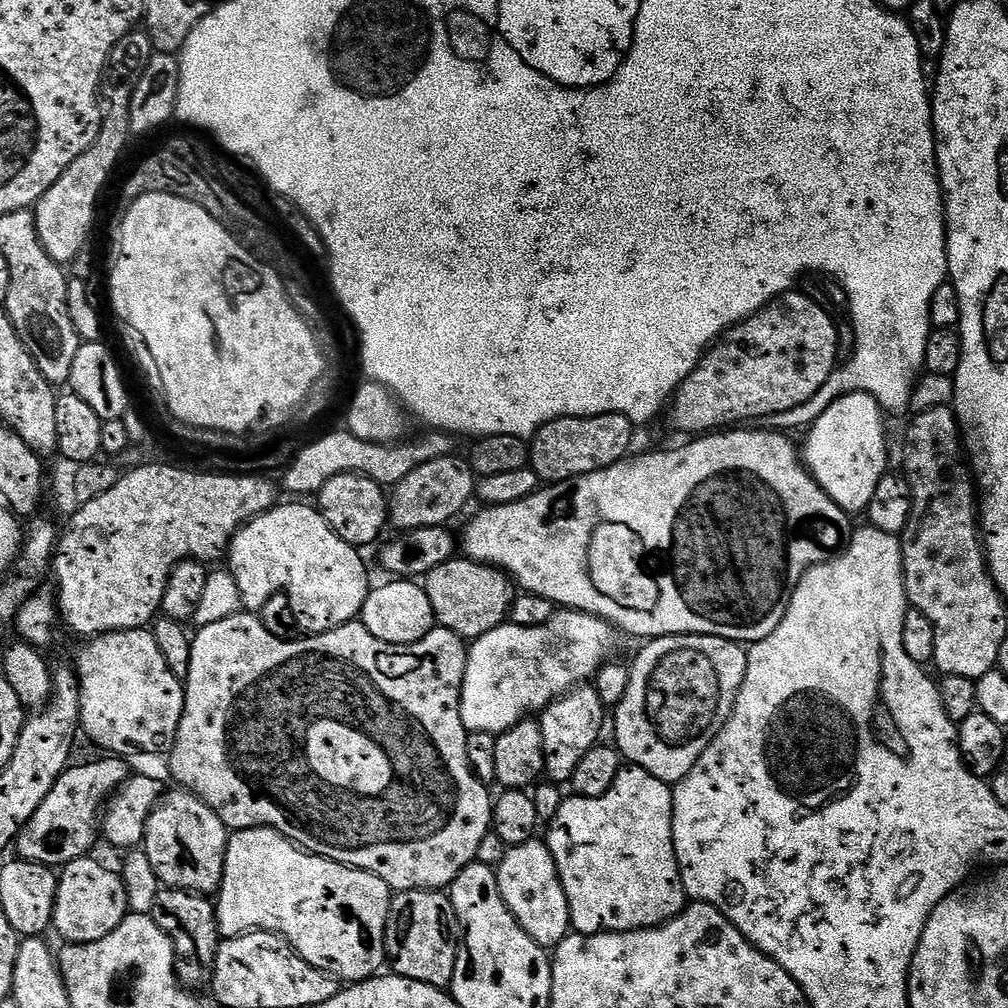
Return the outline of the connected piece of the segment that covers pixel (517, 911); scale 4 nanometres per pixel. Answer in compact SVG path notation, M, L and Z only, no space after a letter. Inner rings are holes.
M533 838L525 844L509 847L505 852L508 853L500 868L495 869L495 874L506 906L536 944L545 950L555 949L570 934L572 915L552 851L543 839Z

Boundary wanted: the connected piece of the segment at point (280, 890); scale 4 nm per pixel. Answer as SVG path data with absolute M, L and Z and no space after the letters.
M241 828L233 831L228 837L228 849L226 850L226 862L224 863L224 881L220 883L218 899L214 904L214 915L219 935L224 938L242 936L245 932L273 932L275 936L281 936L291 948L301 956L310 966L322 970L327 976L332 976L337 982L363 982L371 980L381 971L386 964L386 941L388 938L388 926L392 915L392 902L394 893L382 878L378 878L372 872L364 872L360 868L351 868L348 864L339 864L333 860L327 860L324 856L313 856L311 852L301 850L292 841L286 839L281 832L272 828Z

